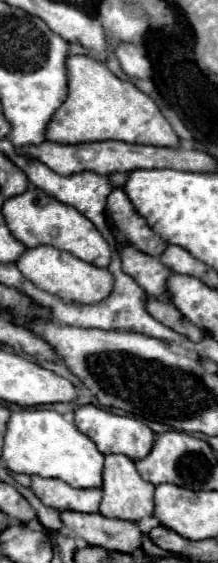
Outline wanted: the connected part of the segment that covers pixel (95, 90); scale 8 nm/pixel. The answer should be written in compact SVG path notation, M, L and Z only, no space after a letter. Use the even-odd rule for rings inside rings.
M69 56L69 96L49 122L47 140L57 144L83 144L101 140L121 140L129 144L147 144L179 148L181 140L157 104L133 82L117 78L103 62L87 56Z

